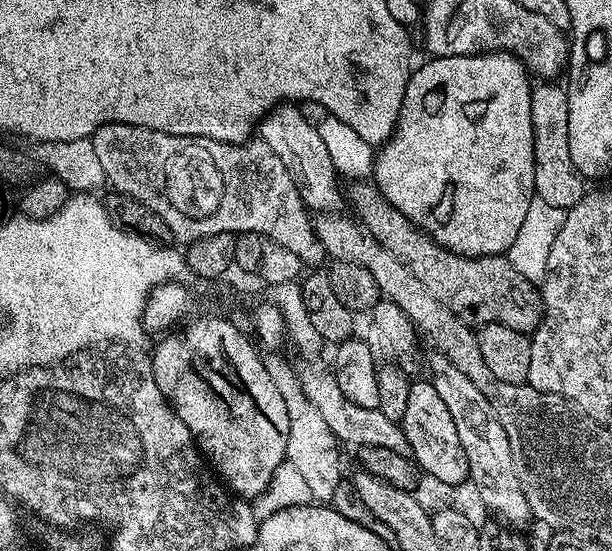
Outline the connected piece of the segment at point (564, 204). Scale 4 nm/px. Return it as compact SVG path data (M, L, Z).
M540 82L532 89L530 122L534 122L534 186L539 199L567 210L584 197L586 180L574 166L574 158L570 158L572 106L567 91L558 85Z

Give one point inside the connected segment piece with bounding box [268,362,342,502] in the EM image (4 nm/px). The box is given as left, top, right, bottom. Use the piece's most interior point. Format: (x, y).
(311, 445)

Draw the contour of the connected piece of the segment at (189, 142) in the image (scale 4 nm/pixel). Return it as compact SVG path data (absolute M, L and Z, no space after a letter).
M117 123L103 124L90 139L102 162L105 181L112 184L115 191L132 196L162 218L177 241L191 242L210 234L227 232L257 232L261 238L267 238L276 248L297 261L300 259L304 264L312 264L308 266L325 263L324 247L316 237L313 217L296 189L294 178L290 178L290 170L282 166L278 154L274 154L264 140L253 138L242 144L227 144L201 136L171 136L162 134L157 128Z

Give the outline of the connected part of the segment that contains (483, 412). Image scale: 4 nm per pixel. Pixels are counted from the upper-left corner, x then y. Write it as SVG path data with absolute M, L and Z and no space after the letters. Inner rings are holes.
M433 351L428 360L430 379L434 390L438 390L442 402L446 402L446 410L450 410L450 418L454 418L454 426L458 429L458 438L462 442L462 450L466 450L468 463L468 480L476 487L480 500L493 512L495 519L505 526L520 530L528 524L529 508L526 506L522 486L514 470L514 454L510 454L506 430L502 422L498 422L496 412L486 402L486 394L454 366L441 352ZM523 526L523 527L522 527Z

